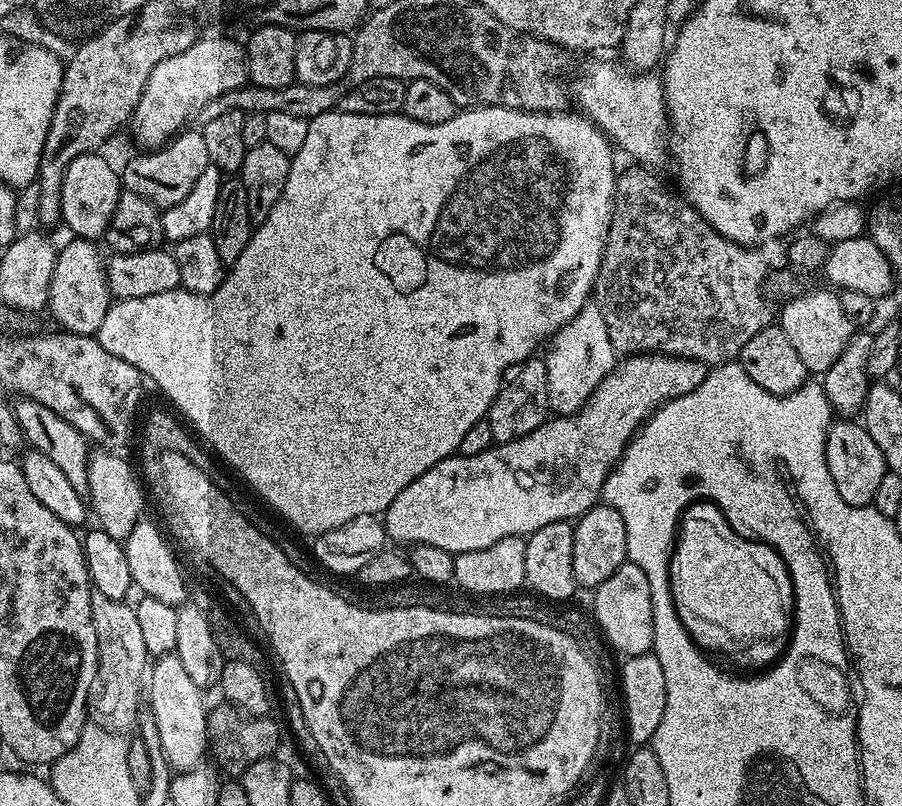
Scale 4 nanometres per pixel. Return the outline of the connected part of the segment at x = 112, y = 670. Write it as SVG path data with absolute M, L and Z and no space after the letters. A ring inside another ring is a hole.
M93 599L92 602L92 625L94 634L98 638L98 670L94 682L90 682L88 691L87 715L101 728L113 733L120 734L137 723L138 707L142 702L142 681L146 676L146 669L150 664L150 657L146 650L146 642L142 642L142 629L138 626L138 618L127 603L118 600Z

